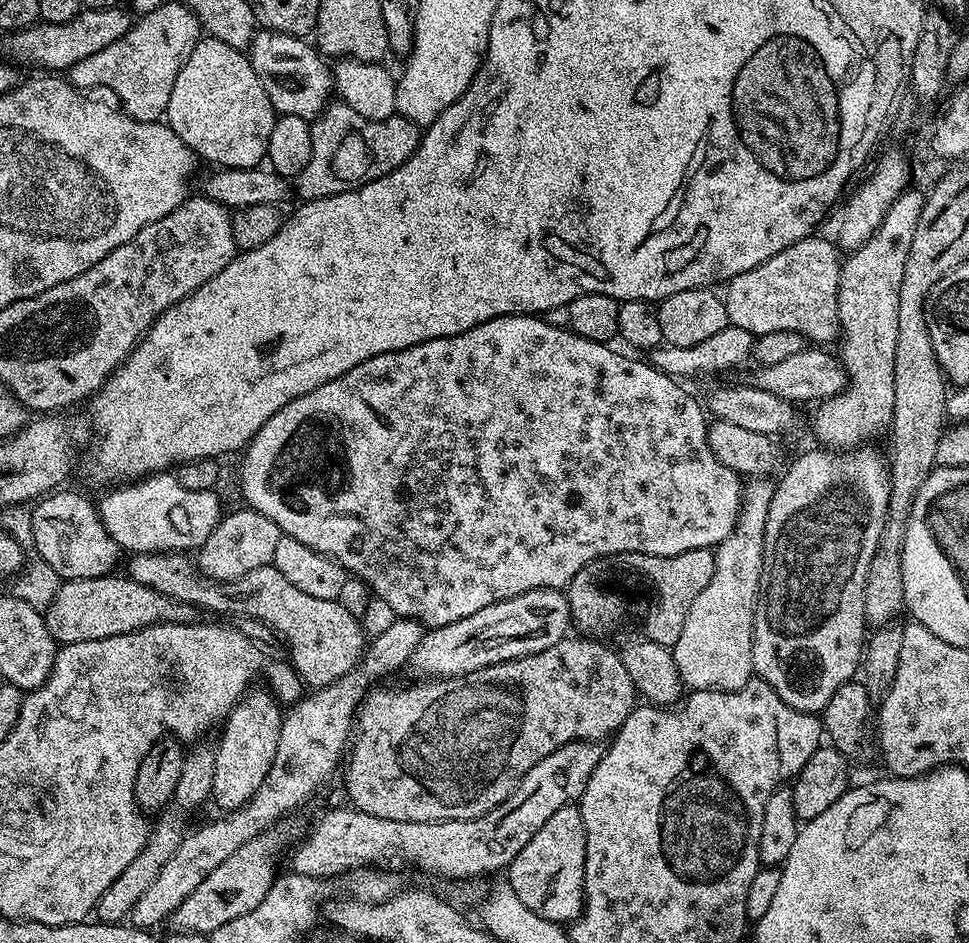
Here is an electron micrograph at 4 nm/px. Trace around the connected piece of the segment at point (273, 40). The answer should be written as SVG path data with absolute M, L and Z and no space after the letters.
M260 30L247 47L246 55L279 115L297 116L311 122L328 107L334 92L334 72L324 65L325 57L307 39Z

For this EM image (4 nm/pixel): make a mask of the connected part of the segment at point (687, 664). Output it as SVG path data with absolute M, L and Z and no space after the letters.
M752 478L743 485L736 531L716 545L714 574L706 590L694 598L686 626L682 626L678 642L671 645L680 681L689 689L737 692L753 679L752 624L756 621L756 595L762 578L766 518L775 489L776 484L768 478Z

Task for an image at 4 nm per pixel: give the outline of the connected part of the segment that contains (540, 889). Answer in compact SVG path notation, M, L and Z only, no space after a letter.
M575 803L554 810L554 815L518 850L506 869L506 879L514 894L534 914L561 926L571 925L584 910L584 867L586 866L586 830Z

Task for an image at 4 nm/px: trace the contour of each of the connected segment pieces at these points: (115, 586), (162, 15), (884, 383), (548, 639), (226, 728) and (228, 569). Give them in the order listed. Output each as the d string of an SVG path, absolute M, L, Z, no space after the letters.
M113 574L63 581L43 617L51 636L63 646L76 641L117 637L118 634L136 632L148 625L190 624L197 619L196 614L198 610L193 604L180 602L152 587L142 586L127 574Z
M164 2L141 15L122 38L67 69L66 76L81 90L107 90L135 120L159 121L167 113L174 78L178 78L178 70L182 70L186 58L190 58L190 50L194 50L201 36L195 13L179 2Z
M906 190L903 195L899 196L892 205L890 210L884 216L884 220L880 223L880 229L872 235L871 238L860 247L859 250L853 251L849 260L845 259L840 265L840 289L838 290L838 318L840 319L840 335L838 337L838 345L840 344L840 352L838 351L838 359L841 366L844 367L846 373L846 383L842 391L831 396L829 400L819 401L816 417L812 420L812 432L821 440L823 447L828 450L851 450L867 445L872 442L875 436L885 435L886 429L892 423L892 415L894 414L894 354L898 350L898 290L902 286L902 270L906 270L906 258L910 254L910 242L914 242L914 226L918 226L918 218L922 214L922 206L924 205L925 193L912 192Z
M535 588L514 598L482 606L482 610L470 614L470 618L458 618L458 622L427 629L406 664L420 678L465 676L474 670L538 654L554 646L569 635L571 618L567 595L561 589Z
M254 688L241 696L223 721L220 742L214 750L214 777L210 792L211 801L222 808L221 811L233 812L245 807L269 773L283 720L283 713L277 707L279 705L269 691Z
M240 506L237 512L229 516L228 513L221 515L210 538L206 538L206 542L198 549L198 568L211 580L237 580L250 574L250 570L258 570L258 566L272 563L281 535L280 528L270 522L270 518L250 507Z

